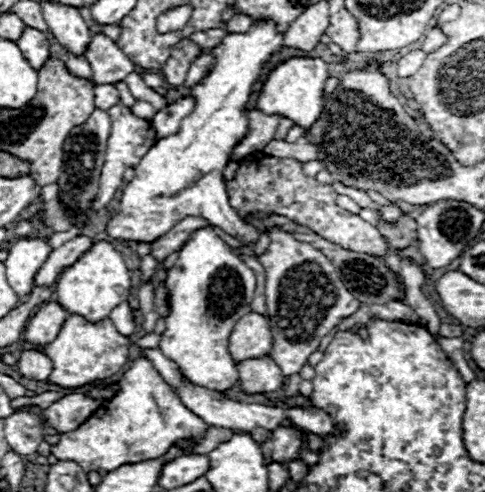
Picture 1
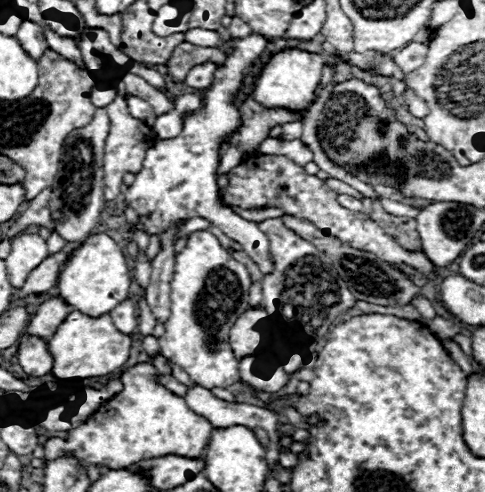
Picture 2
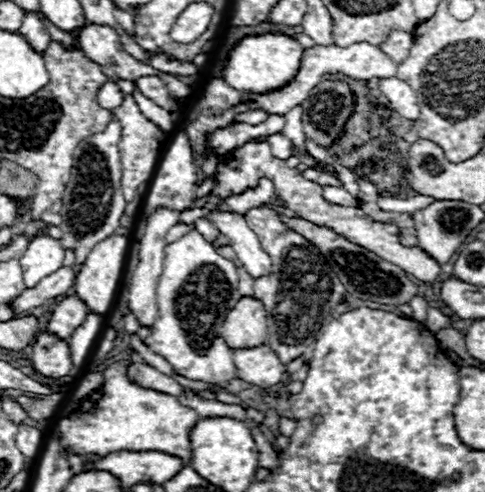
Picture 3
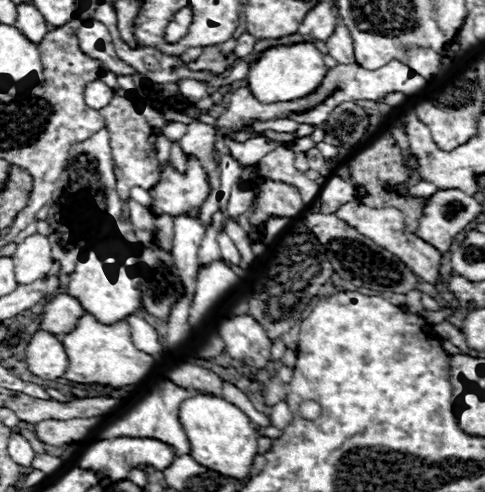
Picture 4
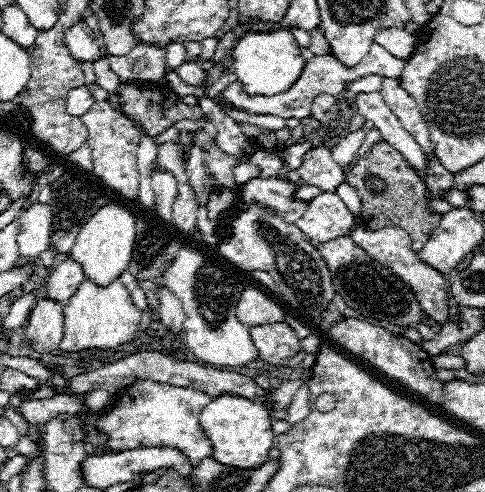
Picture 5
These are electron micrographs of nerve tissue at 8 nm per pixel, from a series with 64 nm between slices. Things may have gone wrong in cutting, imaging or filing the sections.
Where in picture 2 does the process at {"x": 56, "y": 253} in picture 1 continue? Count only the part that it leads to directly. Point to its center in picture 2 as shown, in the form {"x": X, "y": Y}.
{"x": 42, "y": 279}

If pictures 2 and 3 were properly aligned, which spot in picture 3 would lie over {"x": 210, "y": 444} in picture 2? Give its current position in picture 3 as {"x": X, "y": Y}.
{"x": 199, "y": 440}

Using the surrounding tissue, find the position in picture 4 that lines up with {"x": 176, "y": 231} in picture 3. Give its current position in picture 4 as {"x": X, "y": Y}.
{"x": 205, "y": 254}

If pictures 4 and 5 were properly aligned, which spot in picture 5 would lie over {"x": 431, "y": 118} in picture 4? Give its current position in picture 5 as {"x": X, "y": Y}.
{"x": 443, "y": 143}

